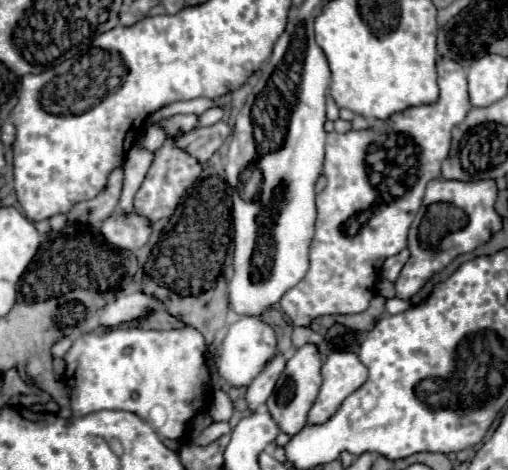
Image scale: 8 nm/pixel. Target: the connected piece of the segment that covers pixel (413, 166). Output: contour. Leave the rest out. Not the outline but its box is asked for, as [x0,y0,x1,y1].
[280,58,472,326]

